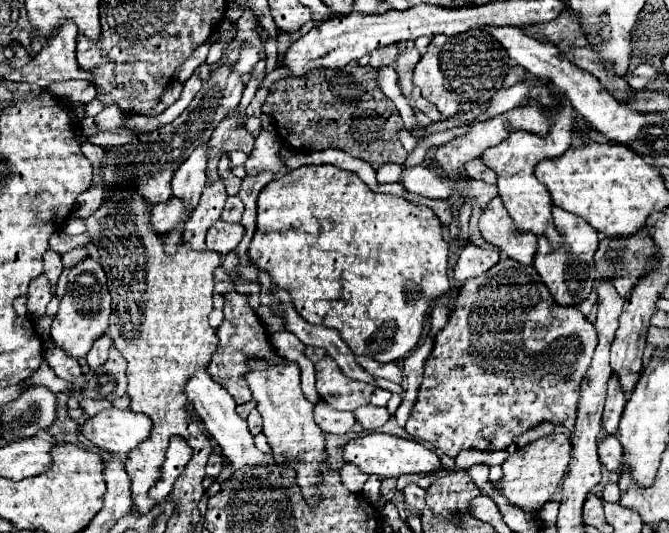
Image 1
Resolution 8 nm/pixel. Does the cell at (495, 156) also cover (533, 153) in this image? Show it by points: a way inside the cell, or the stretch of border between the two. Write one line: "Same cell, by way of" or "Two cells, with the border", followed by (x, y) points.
Same cell, by way of (499, 150)

